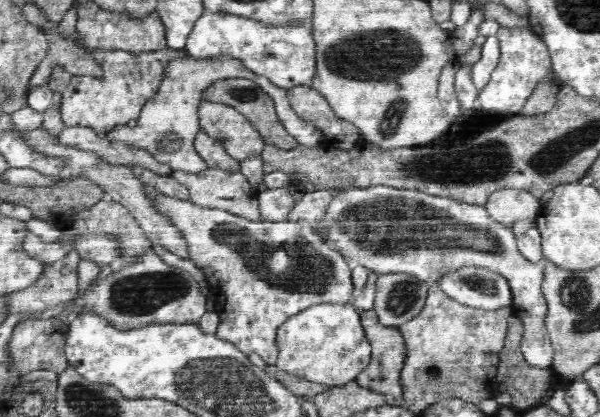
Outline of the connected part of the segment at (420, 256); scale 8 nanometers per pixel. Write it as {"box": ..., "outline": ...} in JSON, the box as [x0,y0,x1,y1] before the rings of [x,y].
{"box":[316,186,554,369],"outline":[[[391,186],[352,187],[342,189],[341,193],[333,198],[326,216],[318,226],[316,234],[330,243],[350,264],[363,265],[378,274],[407,273],[426,282],[435,283],[457,269],[476,266],[503,275],[511,286],[512,315],[523,321],[520,348],[524,359],[530,365],[544,369],[552,365],[554,350],[545,324],[548,307],[541,290],[545,263],[528,261],[517,247],[516,235],[511,226],[492,219],[486,207],[469,205],[450,197],[434,197],[408,189],[395,189]]]}

